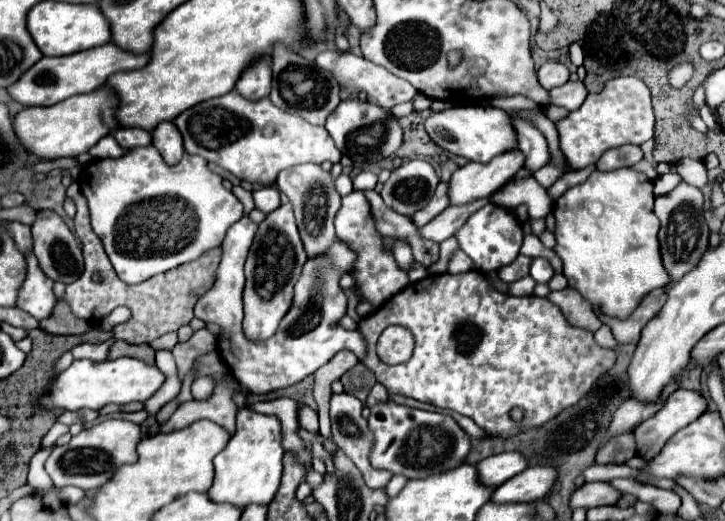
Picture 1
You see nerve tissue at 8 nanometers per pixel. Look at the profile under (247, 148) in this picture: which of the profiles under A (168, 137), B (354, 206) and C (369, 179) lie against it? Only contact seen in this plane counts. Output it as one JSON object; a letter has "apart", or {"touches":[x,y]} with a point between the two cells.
{"A":{"touches":[181,135]},"B":"apart","C":"apart"}

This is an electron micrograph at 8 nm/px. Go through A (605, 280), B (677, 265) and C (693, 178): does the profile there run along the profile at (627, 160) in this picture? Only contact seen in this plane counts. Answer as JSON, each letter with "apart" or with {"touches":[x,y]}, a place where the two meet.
{"A":{"touches":[614,169]},"B":"apart","C":"apart"}

